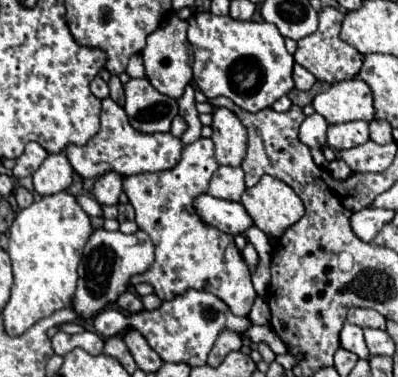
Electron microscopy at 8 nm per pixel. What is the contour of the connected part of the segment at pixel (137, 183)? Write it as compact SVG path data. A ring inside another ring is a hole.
M201 137L195 143L185 145L183 157L173 169L123 177L123 191L135 209L135 223L155 245L155 263L149 271L135 275L131 285L139 285L143 281L151 283L155 295L163 301L183 295L187 289L209 291L221 301L227 301L229 309L241 317L249 315L257 297L251 283L251 271L235 247L233 237L205 225L193 207L195 197L207 193L217 167L213 141Z

